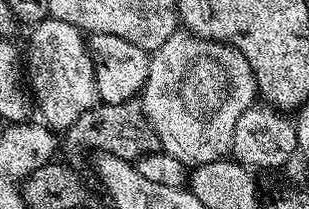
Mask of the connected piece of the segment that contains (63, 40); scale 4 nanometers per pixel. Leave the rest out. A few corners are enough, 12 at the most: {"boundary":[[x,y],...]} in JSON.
{"boundary":[[33,25],[26,74],[41,119],[67,130],[100,100],[79,28]]}

